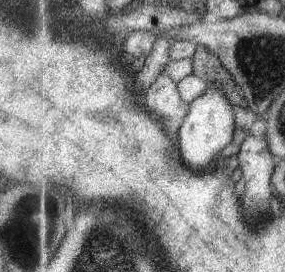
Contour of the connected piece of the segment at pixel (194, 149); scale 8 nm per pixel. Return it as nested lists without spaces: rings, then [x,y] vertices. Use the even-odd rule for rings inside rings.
[[[211,83],[210,90],[191,104],[190,114],[180,128],[178,141],[182,160],[193,173],[204,174],[211,170],[219,154],[233,142],[237,132],[233,107],[223,90]]]

